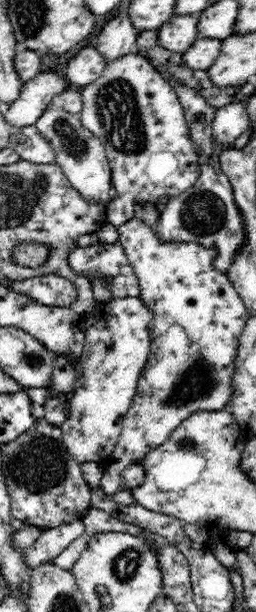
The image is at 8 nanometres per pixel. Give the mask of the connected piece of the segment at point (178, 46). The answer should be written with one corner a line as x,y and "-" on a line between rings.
198,16
171,17
158,28
158,42
161,48
184,53
199,38
197,30

